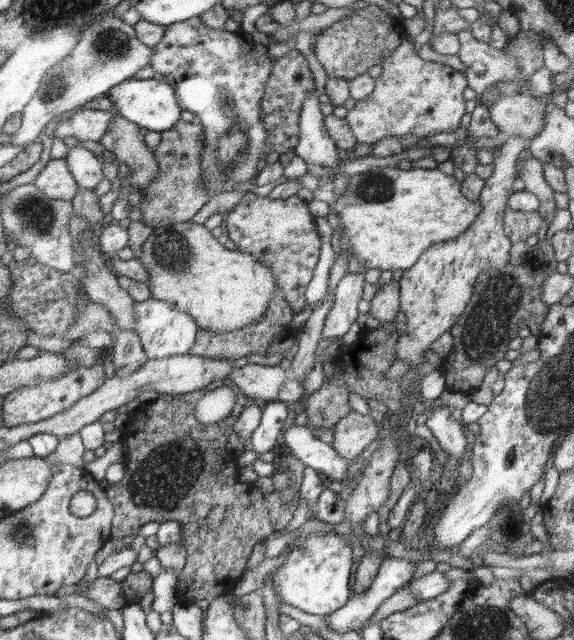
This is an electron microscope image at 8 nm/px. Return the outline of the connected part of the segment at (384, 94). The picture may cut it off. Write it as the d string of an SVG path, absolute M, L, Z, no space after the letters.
M403 35L401 44L395 52L382 63L381 76L375 78L375 89L368 98L356 100L355 106L344 117L349 127L361 143L375 144L383 137L398 137L403 141L423 139L435 133L451 133L459 128L459 121L465 115L465 97L463 91L467 87L467 77L449 64L426 61L417 52L411 38Z

